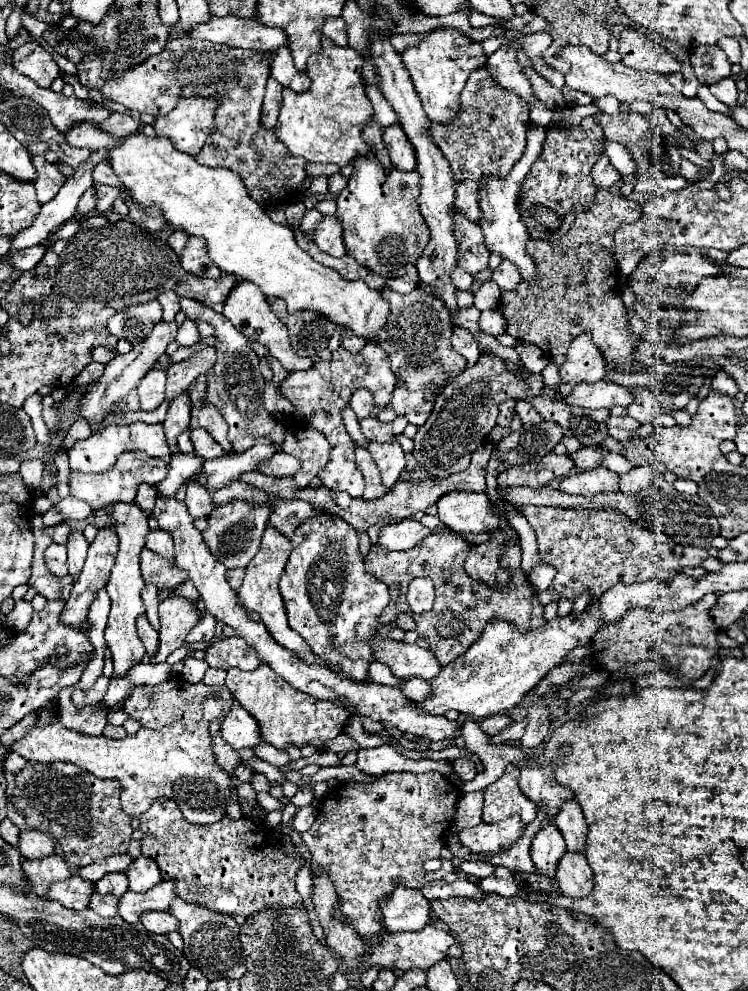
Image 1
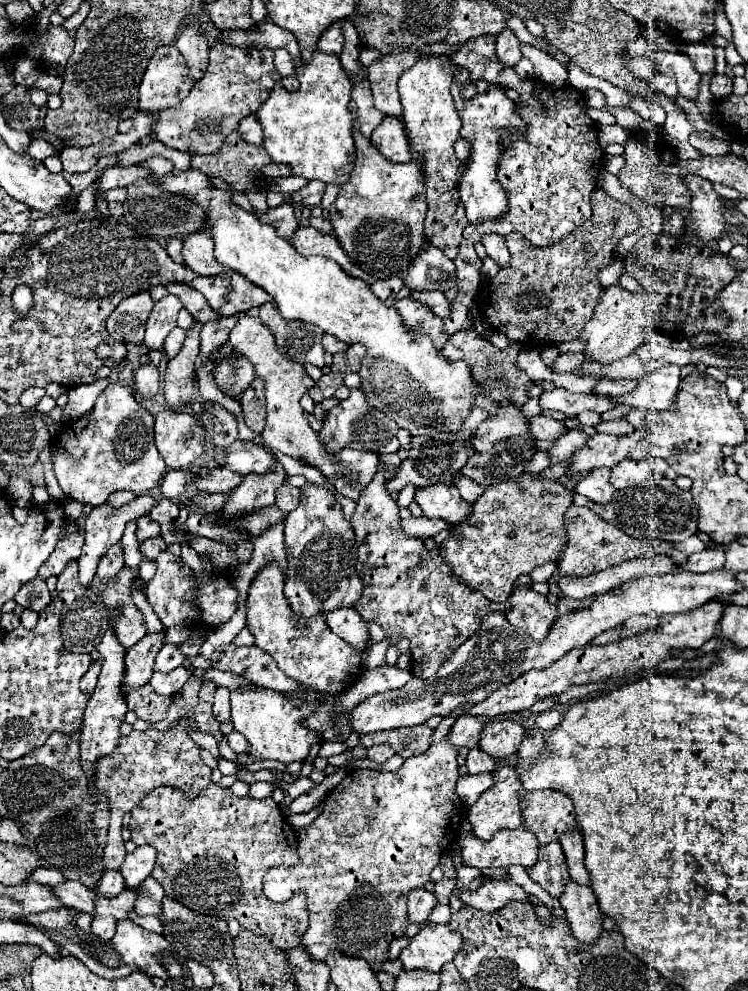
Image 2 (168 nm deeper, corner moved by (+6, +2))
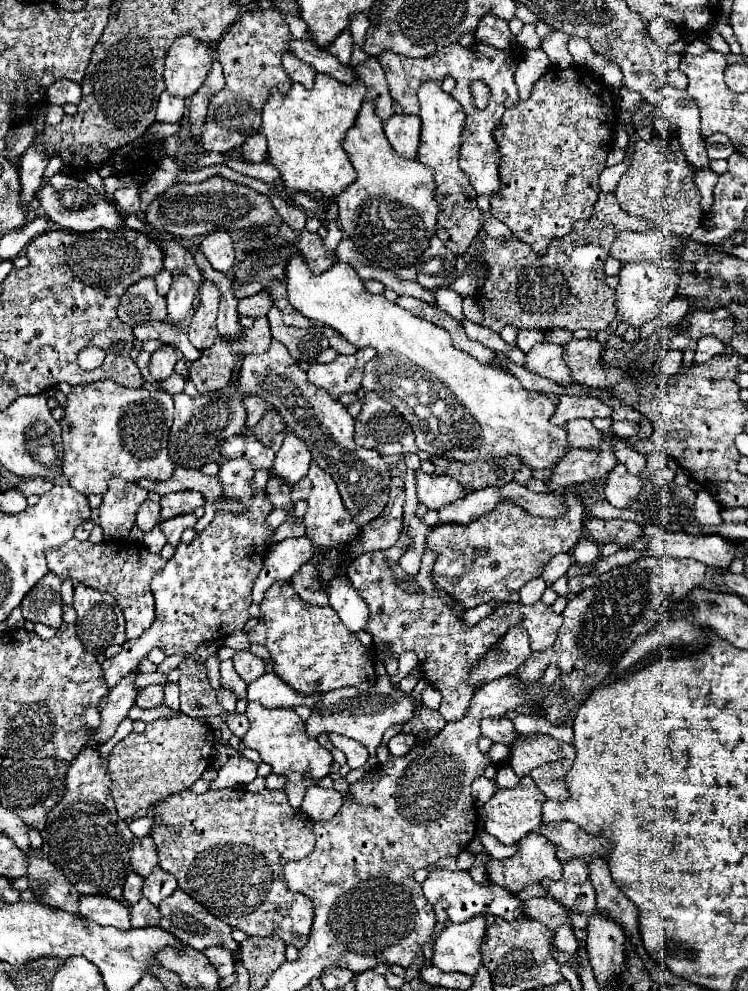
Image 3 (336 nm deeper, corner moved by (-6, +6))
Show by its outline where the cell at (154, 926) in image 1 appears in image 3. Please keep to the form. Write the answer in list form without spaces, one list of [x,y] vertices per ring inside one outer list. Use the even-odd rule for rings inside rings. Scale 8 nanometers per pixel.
[[[154,867],[154,871],[144,879],[144,897],[158,907],[160,901],[164,901],[176,887],[178,883],[174,875],[164,871],[162,867]]]

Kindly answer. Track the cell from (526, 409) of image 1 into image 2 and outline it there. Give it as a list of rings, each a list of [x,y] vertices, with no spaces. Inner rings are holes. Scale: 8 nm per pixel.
[[[534,415],[530,419],[530,433],[536,439],[554,439],[554,437],[566,433],[566,429],[556,419],[550,419],[550,417],[544,417],[544,415]]]

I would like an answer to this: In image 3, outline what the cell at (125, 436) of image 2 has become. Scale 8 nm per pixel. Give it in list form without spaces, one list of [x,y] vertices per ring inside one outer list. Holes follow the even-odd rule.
[[[110,379],[94,381],[90,385],[76,385],[66,395],[64,417],[60,419],[62,443],[64,443],[64,475],[72,489],[82,495],[104,493],[112,477],[122,477],[124,481],[148,479],[168,479],[174,471],[174,463],[168,457],[168,433],[172,425],[174,401],[166,391],[148,391],[148,389],[128,389]]]

